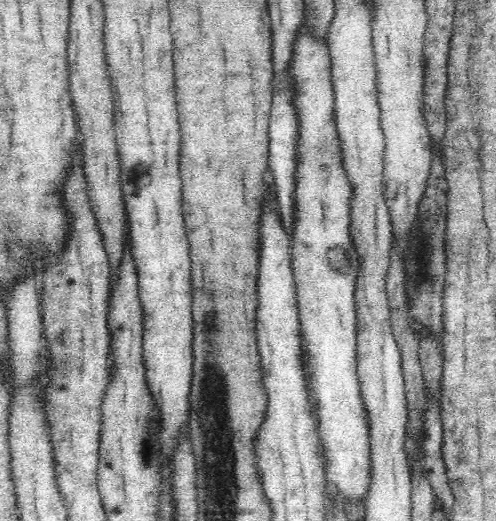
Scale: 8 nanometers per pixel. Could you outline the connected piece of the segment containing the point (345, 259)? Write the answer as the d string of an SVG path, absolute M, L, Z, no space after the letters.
M304 19L304 25L302 26L302 29L300 30L299 33L299 38L295 39L295 47L293 47L293 57L291 57L291 65L289 65L289 72L291 72L291 88L294 89L294 95L296 97L294 98L294 103L295 103L295 108L297 108L297 112L299 112L299 143L297 143L297 165L295 165L295 227L293 227L294 233L292 234L293 240L291 240L291 255L292 255L292 272L294 273L294 282L296 285L296 302L298 303L298 316L299 316L299 321L300 321L300 328L302 329L301 337L302 337L302 344L307 345L307 353L309 353L309 376L311 376L311 385L308 385L308 396L310 398L313 398L315 400L315 403L313 403L313 406L315 406L315 419L319 420L319 423L316 423L316 429L318 433L318 437L320 438L320 443L319 445L321 446L321 449L324 449L326 453L324 454L324 457L326 457L325 460L323 460L323 464L325 464L325 473L326 473L326 480L329 481L330 483L333 483L338 489L339 489L339 495L342 500L348 499L348 501L356 501L356 503L364 503L366 505L366 493L369 491L369 485L371 483L371 435L369 431L369 424L368 424L368 419L367 417L367 412L366 409L364 408L364 403L363 403L363 398L360 392L360 383L358 380L358 375L356 372L356 311L355 311L355 300L354 300L354 293L356 291L356 277L358 274L358 269L359 269L359 260L357 256L357 252L355 251L354 245L353 245L353 240L351 240L351 230L350 230L350 197L352 194L352 185L350 184L350 181L347 179L347 174L345 173L345 170L343 169L342 166L342 153L340 153L340 141L339 141L339 136L337 133L337 128L336 128L336 121L334 118L334 106L335 106L335 93L333 90L333 84L332 84L332 73L331 73L331 62L330 62L330 53L328 50L328 44L327 43L322 43L322 40L315 40L311 34L309 34L309 30L307 30L307 24L305 24L305 19Z

